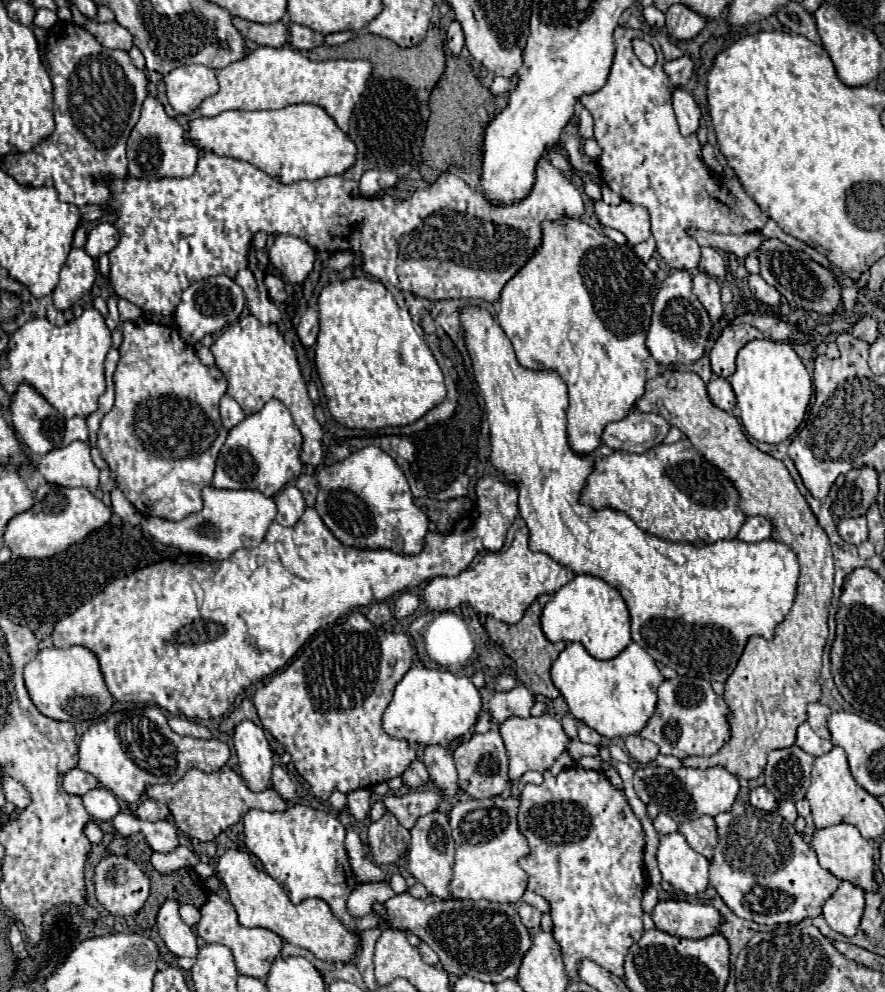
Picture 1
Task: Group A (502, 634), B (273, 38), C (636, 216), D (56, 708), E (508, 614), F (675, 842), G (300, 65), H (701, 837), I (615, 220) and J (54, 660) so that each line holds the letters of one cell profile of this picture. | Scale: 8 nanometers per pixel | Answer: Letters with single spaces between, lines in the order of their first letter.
A
B
C I
D J
E
F
G
H

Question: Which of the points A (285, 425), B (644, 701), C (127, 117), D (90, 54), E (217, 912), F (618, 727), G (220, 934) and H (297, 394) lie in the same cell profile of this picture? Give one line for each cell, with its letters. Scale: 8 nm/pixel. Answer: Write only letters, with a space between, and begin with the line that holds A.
A
B F
C D
E G
H

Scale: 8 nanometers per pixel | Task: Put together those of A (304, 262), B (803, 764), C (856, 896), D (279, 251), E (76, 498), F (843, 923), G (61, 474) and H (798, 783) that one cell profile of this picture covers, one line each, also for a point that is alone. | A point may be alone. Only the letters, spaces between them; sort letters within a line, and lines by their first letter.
A D
B H
C F
E
G

